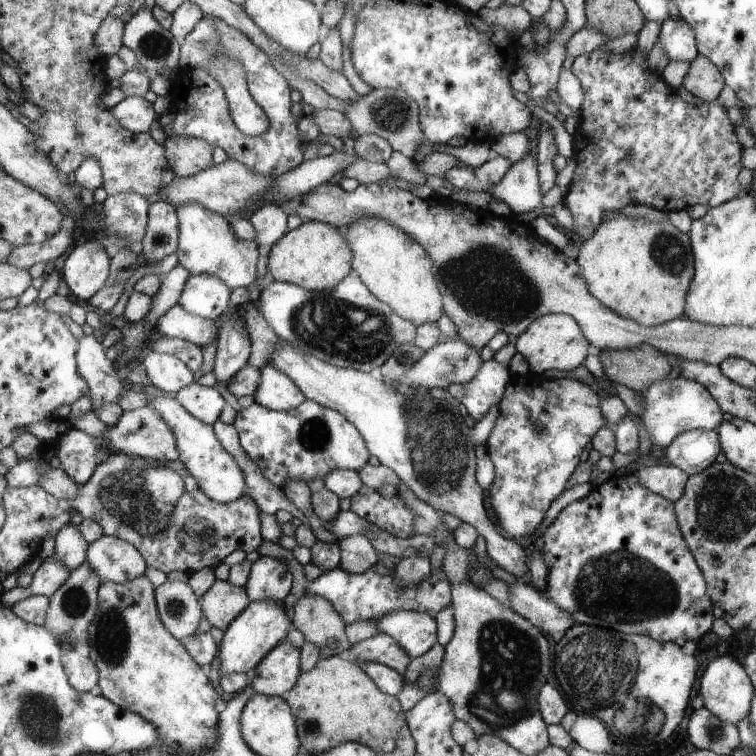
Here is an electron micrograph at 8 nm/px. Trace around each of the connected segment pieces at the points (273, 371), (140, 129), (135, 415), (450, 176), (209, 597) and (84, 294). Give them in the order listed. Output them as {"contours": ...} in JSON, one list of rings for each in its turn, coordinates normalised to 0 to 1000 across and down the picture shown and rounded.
{"contours":[[[[352,483],[343,492],[341,512],[335,522],[337,533],[365,544],[378,544],[403,532],[397,513],[376,491],[361,483]]],[[[173,126],[149,142],[152,155],[165,172],[176,177],[198,176],[206,164],[213,165],[212,152],[206,151],[202,138],[190,128]]],[[[201,538],[180,540],[175,545],[164,545],[151,563],[140,563],[134,575],[119,575],[114,570],[94,563],[90,570],[74,579],[77,583],[77,608],[85,622],[103,644],[119,636],[127,619],[147,602],[164,601],[169,604],[197,607],[230,612],[238,606],[234,595],[233,577],[222,558],[204,544]]],[[[651,205],[651,209],[634,222],[599,221],[587,231],[601,250],[643,255],[660,243],[677,217],[669,209]]],[[[286,766],[263,799],[267,816],[278,828],[296,835],[329,803],[332,795],[323,776]]],[[[107,317],[90,336],[81,352],[81,364],[93,390],[102,397],[119,397],[140,374],[147,340],[127,317]]]]}

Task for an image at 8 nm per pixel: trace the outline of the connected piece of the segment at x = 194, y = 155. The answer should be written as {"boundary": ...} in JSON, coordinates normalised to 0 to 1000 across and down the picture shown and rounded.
{"boundary":[[[254,180],[222,181],[217,188],[218,204],[230,231],[251,234],[279,218],[282,194],[267,183]]]}

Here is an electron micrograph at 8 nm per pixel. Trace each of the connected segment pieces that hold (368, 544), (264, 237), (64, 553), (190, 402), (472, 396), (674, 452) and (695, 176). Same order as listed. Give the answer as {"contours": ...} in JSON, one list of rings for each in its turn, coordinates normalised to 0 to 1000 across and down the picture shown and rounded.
{"contours":[[[[464,708],[450,714],[448,751],[463,758],[484,758],[503,739],[493,717],[484,708]]],[[[352,269],[328,288],[340,312],[336,317],[344,331],[360,327],[381,304],[378,304],[378,279],[365,269]]],[[[87,696],[73,713],[71,734],[90,755],[98,755],[114,742],[116,721],[101,696]]],[[[262,505],[243,511],[233,521],[234,532],[267,560],[283,562],[290,556],[299,529],[283,512],[265,511]]],[[[639,479],[620,505],[599,507],[590,517],[616,538],[619,552],[630,558],[643,549],[648,537],[660,534],[668,525],[676,496],[675,488],[659,479]]],[[[913,569],[899,574],[881,591],[881,608],[911,632],[943,615],[952,601],[948,569]]],[[[841,63],[823,73],[810,73],[790,65],[782,71],[772,70],[765,74],[759,79],[759,85],[757,85],[755,95],[769,110],[774,130],[767,143],[767,161],[758,163],[754,167],[754,173],[757,173],[759,183],[757,208],[763,212],[763,222],[758,229],[754,249],[746,253],[743,267],[754,278],[754,282],[757,282],[759,303],[755,306],[771,317],[782,315],[783,310],[791,304],[791,299],[798,294],[796,288],[799,288],[802,278],[810,282],[815,278],[823,278],[829,271],[837,270],[854,271],[885,283],[894,278],[910,278],[923,270],[947,274],[975,262],[979,258],[979,251],[981,251],[981,246],[976,241],[976,230],[981,225],[981,217],[979,217],[981,193],[974,185],[971,169],[968,169],[968,164],[960,156],[962,146],[958,146],[952,138],[948,138],[948,132],[939,136],[933,135],[929,140],[905,135],[897,122],[881,111],[874,101],[869,101],[865,95],[860,94],[854,83],[854,77],[856,74],[848,71]]]]}

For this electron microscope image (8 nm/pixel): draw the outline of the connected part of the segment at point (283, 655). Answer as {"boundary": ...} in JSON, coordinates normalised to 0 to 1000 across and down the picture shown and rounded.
{"boundary":[[[374,848],[331,889],[337,919],[376,922],[398,896],[396,860]]]}

